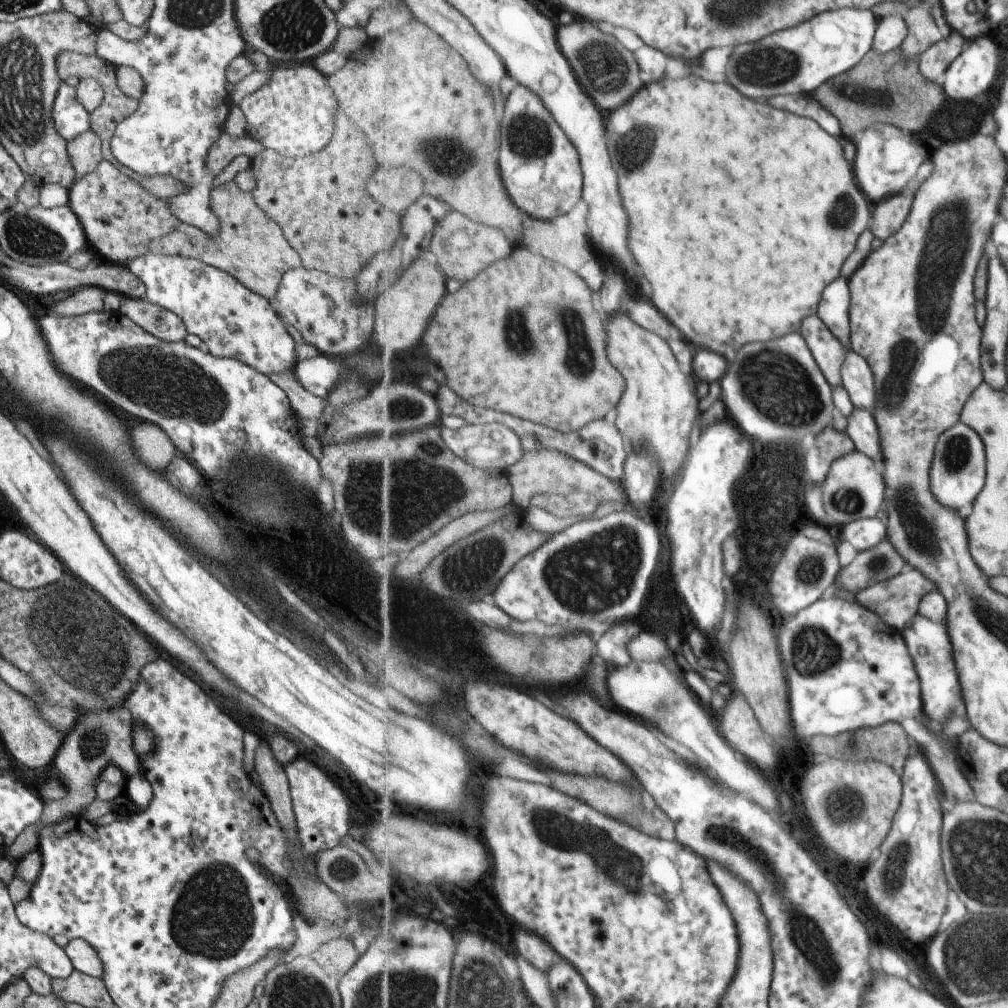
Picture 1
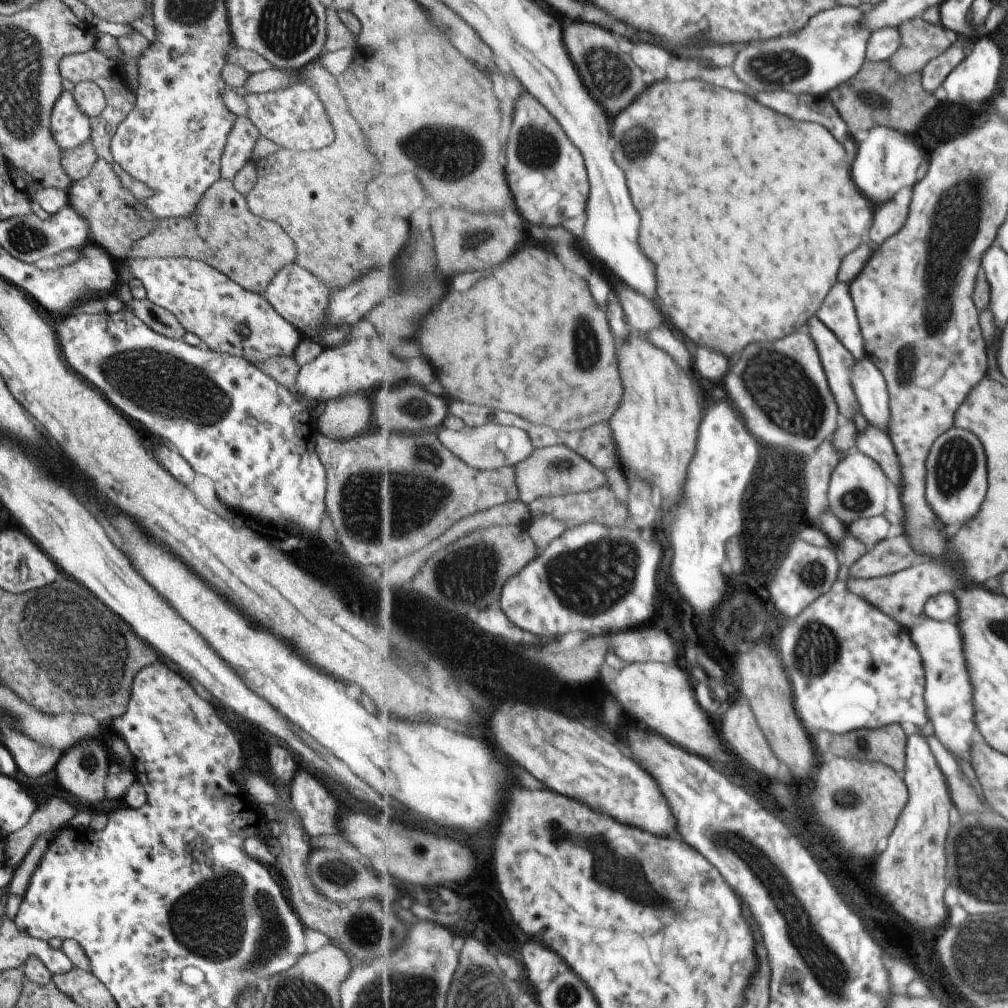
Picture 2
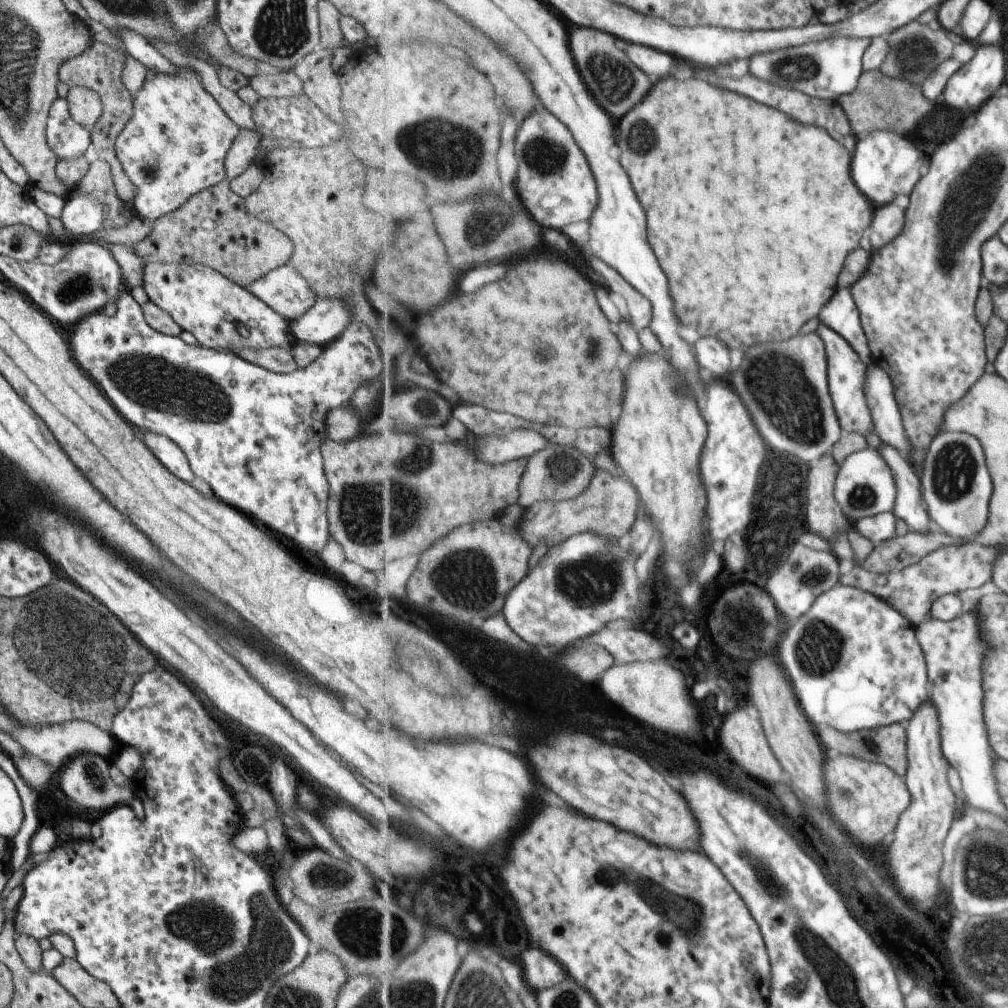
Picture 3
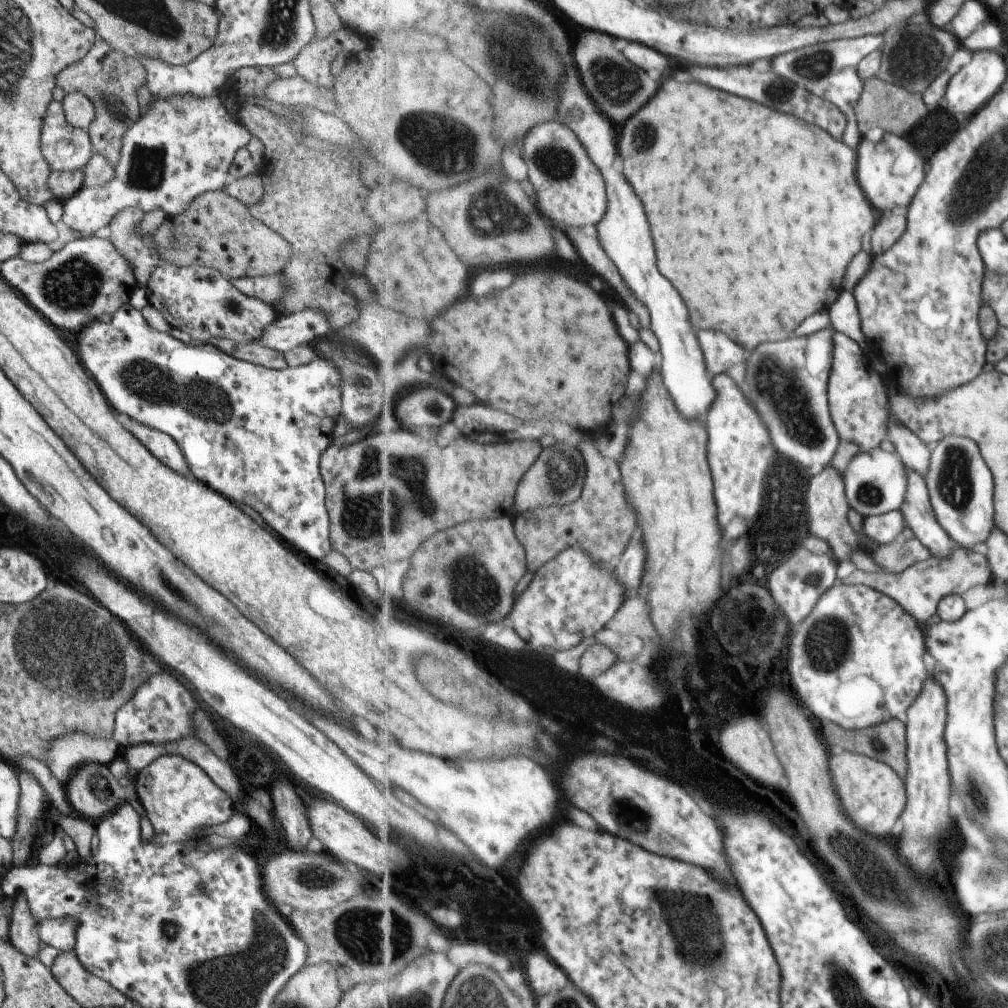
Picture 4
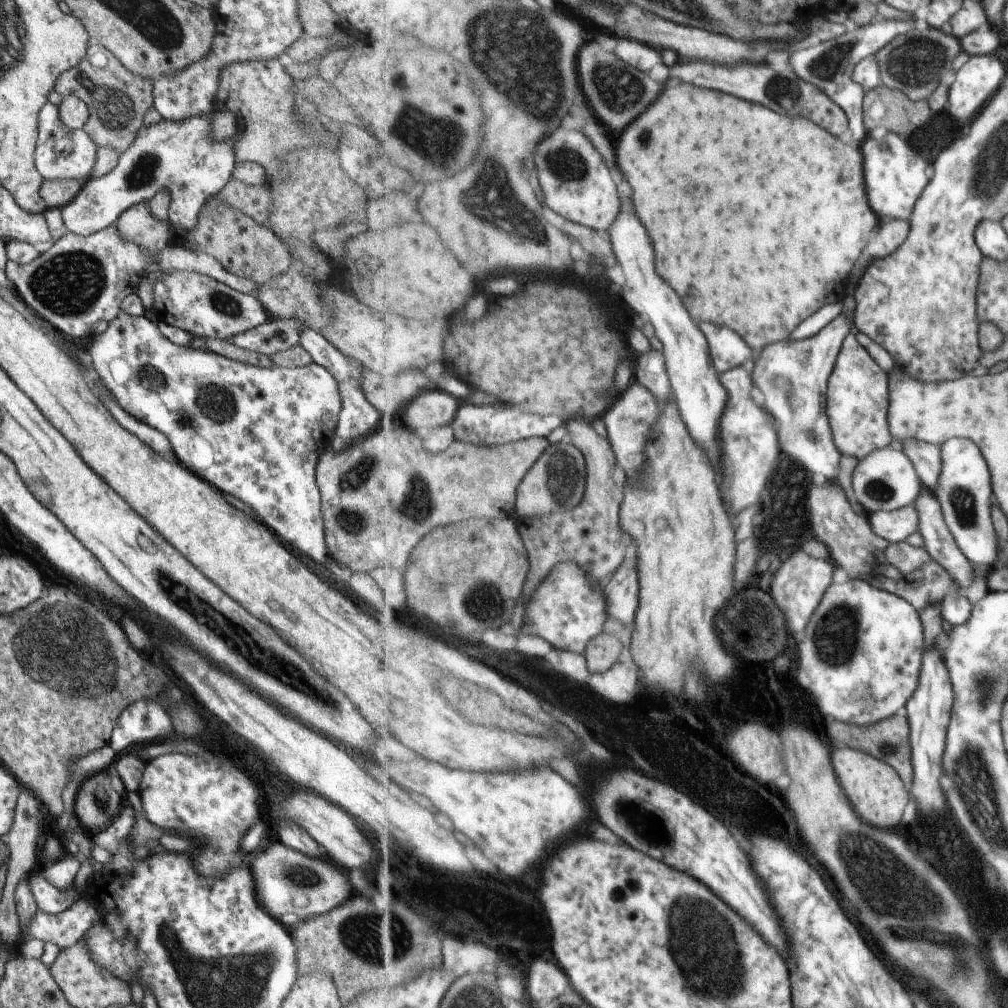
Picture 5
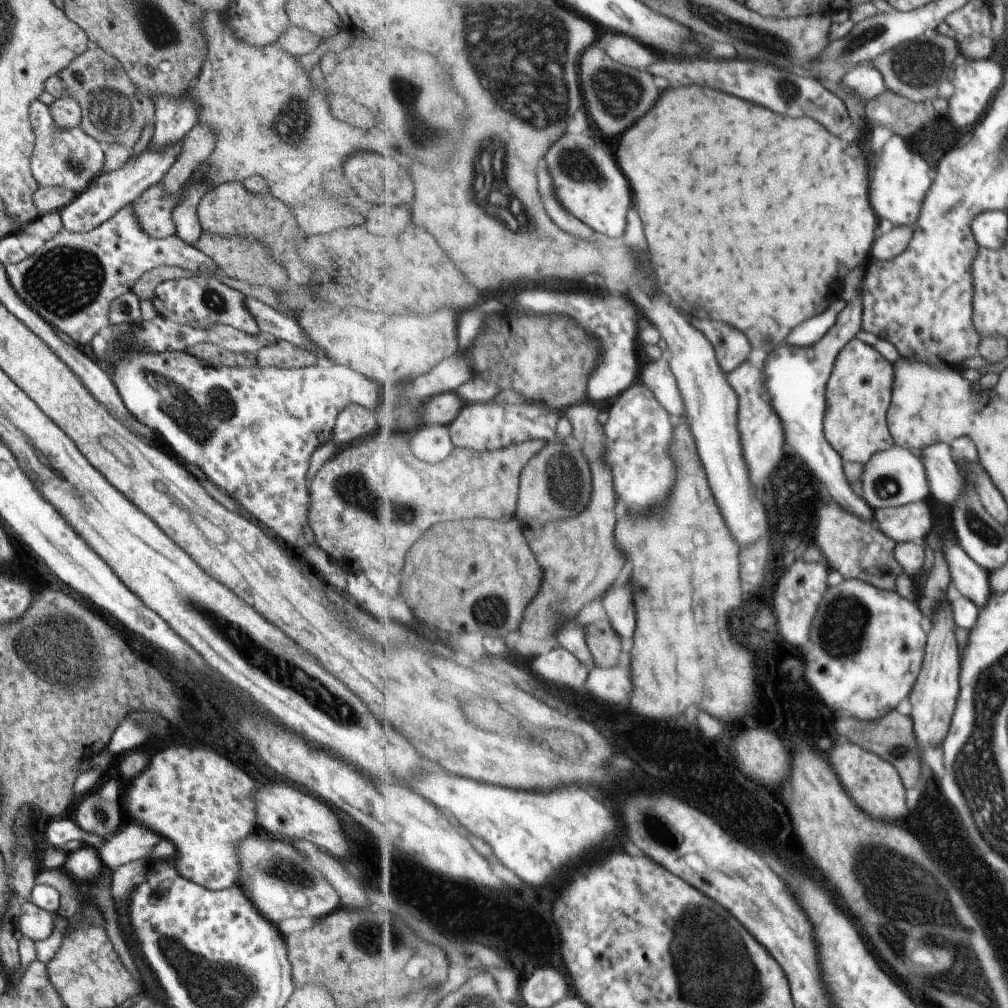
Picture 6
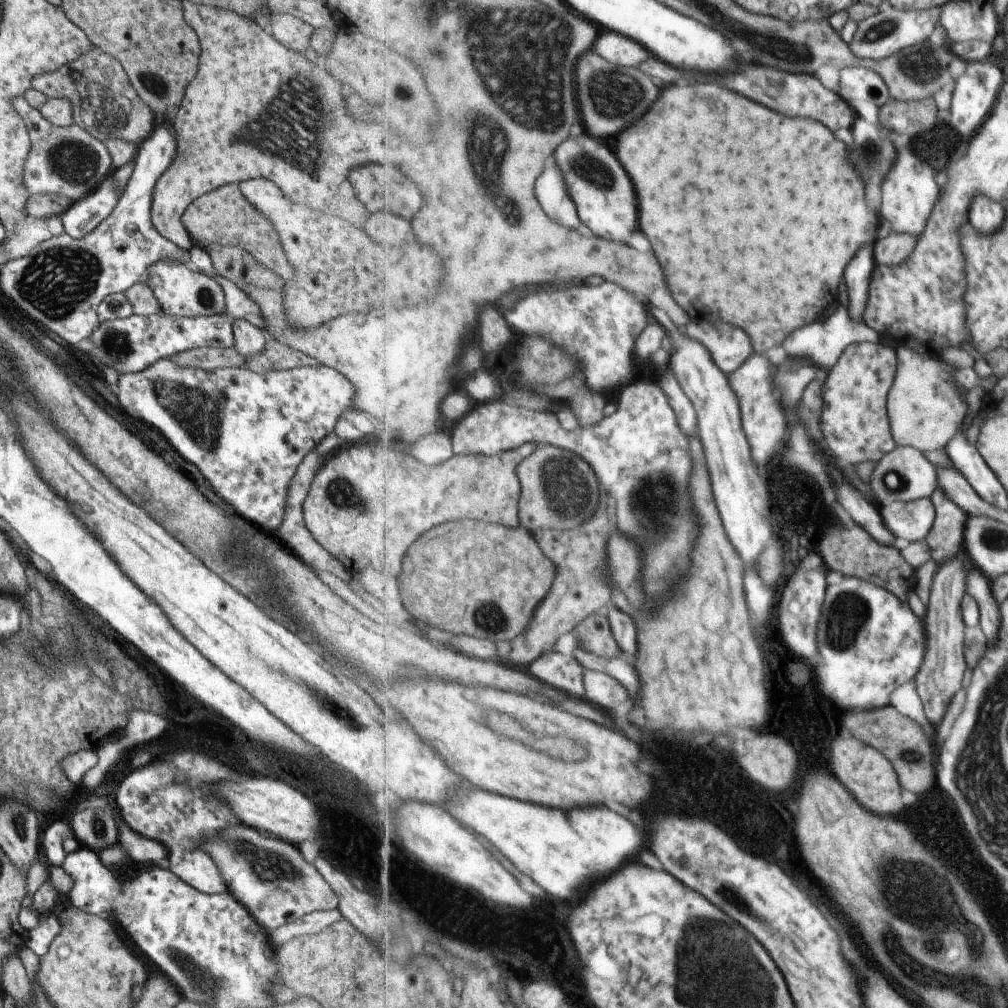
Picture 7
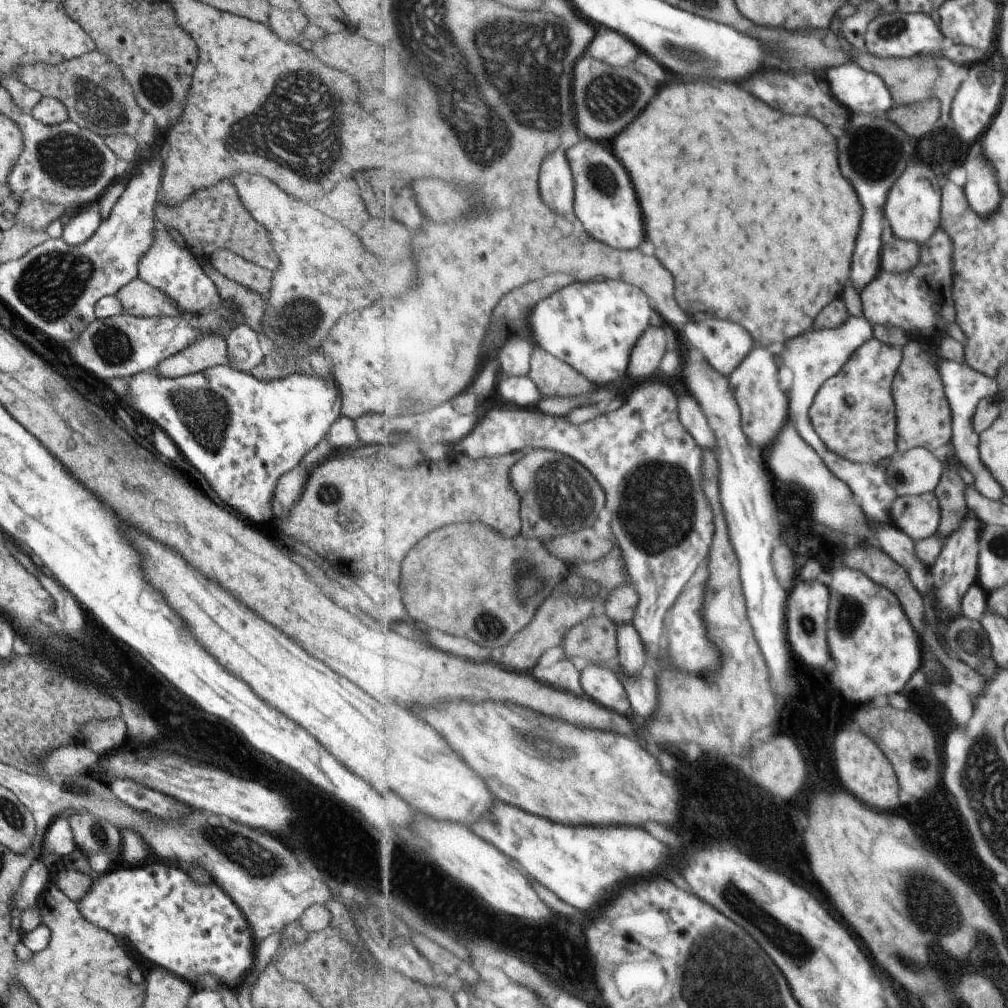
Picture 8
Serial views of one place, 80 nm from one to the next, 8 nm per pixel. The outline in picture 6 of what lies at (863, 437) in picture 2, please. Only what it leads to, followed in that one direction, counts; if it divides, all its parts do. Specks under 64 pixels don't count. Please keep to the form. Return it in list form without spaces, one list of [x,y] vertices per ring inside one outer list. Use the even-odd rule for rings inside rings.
[[[935,499],[929,501],[929,506],[933,508],[934,513],[932,530],[936,529],[938,536],[942,539],[940,552],[949,565],[952,586],[957,594],[966,595],[978,606],[984,607],[993,593],[989,574],[959,544],[951,522],[949,508]]]

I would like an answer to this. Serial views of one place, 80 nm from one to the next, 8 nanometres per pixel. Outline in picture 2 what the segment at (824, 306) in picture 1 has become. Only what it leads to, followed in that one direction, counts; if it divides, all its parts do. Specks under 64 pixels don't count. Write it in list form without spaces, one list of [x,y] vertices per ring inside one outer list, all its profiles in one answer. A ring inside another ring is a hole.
[[[839,281],[833,286],[817,316],[837,335],[856,360],[867,356],[850,283]]]

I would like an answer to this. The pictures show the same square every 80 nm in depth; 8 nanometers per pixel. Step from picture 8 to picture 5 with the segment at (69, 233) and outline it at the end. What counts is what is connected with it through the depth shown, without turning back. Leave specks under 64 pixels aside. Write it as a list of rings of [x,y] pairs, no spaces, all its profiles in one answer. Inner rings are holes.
[[[216,107],[203,116],[185,117],[184,121],[158,120],[149,126],[142,125],[136,130],[131,144],[118,156],[115,168],[97,177],[93,181],[87,180],[79,192],[61,208],[62,222],[69,233],[87,236],[103,230],[114,223],[124,210],[128,210],[137,203],[147,204],[157,192],[167,192],[169,196],[167,222],[178,226],[184,232],[196,225],[196,218],[207,196],[220,191],[231,178],[234,168],[235,137],[225,140],[213,140],[211,137],[211,118]]]

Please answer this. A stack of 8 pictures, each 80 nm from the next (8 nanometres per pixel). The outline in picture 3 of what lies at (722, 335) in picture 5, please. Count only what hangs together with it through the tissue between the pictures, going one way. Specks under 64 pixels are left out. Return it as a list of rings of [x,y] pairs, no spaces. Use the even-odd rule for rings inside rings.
[[[701,337],[693,345],[695,347],[698,364],[707,368],[714,378],[721,380],[728,377],[729,366],[731,366],[731,356],[729,356],[729,346],[725,346],[717,338]]]

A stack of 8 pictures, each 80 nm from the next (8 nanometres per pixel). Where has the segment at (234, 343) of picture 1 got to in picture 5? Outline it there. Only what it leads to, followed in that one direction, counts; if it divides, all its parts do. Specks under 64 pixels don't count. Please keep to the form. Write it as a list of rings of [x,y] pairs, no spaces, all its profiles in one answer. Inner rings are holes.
[[[171,270],[170,277],[154,282],[152,298],[150,310],[155,320],[187,331],[195,339],[211,337],[227,341],[268,320],[266,309],[254,296],[237,292],[226,284],[195,271]]]

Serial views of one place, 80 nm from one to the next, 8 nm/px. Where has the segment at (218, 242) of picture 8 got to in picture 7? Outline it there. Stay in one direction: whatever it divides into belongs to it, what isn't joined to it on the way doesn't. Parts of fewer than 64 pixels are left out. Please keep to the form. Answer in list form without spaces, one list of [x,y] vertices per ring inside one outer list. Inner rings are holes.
[[[227,183],[198,196],[185,207],[180,221],[189,238],[200,248],[207,245],[238,246],[244,252],[249,252],[257,263],[273,270],[275,274],[283,278],[291,276],[291,268],[281,248],[277,231],[261,211],[246,201],[237,183]]]

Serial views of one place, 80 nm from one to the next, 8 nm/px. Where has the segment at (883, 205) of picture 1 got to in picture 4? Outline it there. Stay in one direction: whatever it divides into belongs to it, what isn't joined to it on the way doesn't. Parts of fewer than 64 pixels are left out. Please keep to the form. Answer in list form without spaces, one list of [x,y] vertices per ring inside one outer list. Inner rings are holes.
[[[895,207],[893,210],[883,212],[871,236],[873,252],[881,254],[882,252],[888,251],[904,236],[907,225],[907,208]]]

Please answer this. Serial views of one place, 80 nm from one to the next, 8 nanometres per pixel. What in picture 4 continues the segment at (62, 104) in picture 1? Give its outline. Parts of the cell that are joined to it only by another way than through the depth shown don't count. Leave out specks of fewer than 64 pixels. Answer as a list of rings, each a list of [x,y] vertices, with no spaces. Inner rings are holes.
[[[49,102],[40,128],[40,151],[49,163],[50,172],[82,170],[90,159],[91,145],[87,131],[75,128],[65,120],[61,102]]]

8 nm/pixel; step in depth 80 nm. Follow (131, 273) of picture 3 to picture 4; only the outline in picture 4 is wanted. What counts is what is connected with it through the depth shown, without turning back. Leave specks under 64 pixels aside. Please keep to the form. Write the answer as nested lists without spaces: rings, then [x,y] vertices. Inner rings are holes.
[[[122,208],[109,221],[108,239],[117,254],[120,254],[130,266],[137,286],[145,288],[149,274],[162,261],[152,248],[151,235],[142,238],[135,236],[135,226],[142,216],[143,213],[137,210]]]

